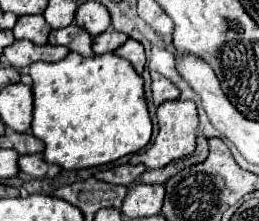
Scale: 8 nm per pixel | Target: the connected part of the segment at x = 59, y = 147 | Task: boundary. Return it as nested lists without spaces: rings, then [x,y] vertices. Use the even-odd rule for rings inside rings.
[[[68,53],[68,57],[62,59],[62,61],[58,61],[58,63],[32,63],[32,65],[30,65],[30,77],[34,79],[34,85],[32,85],[32,93],[34,93],[32,133],[34,133],[34,137],[38,137],[40,141],[44,141],[42,157],[44,157],[46,163],[60,165],[62,169],[86,169],[86,167],[98,167],[98,165],[112,163],[112,161],[116,161],[116,159],[120,159],[120,157],[124,157],[124,155],[136,153],[136,151],[140,151],[142,147],[148,145],[150,135],[152,135],[152,121],[150,121],[148,109],[146,109],[144,81],[142,81],[142,77],[132,69],[132,65],[130,65],[126,59],[116,57],[114,53],[106,53],[106,55],[98,55],[98,57],[90,57],[90,59],[80,57],[80,53]]]

